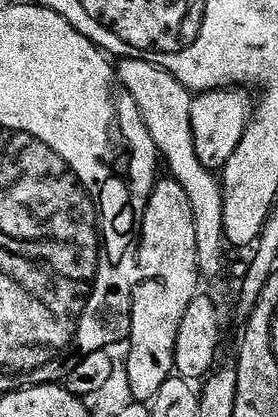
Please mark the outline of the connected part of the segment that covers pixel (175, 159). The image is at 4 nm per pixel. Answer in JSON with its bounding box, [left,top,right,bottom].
[117,60,223,249]

